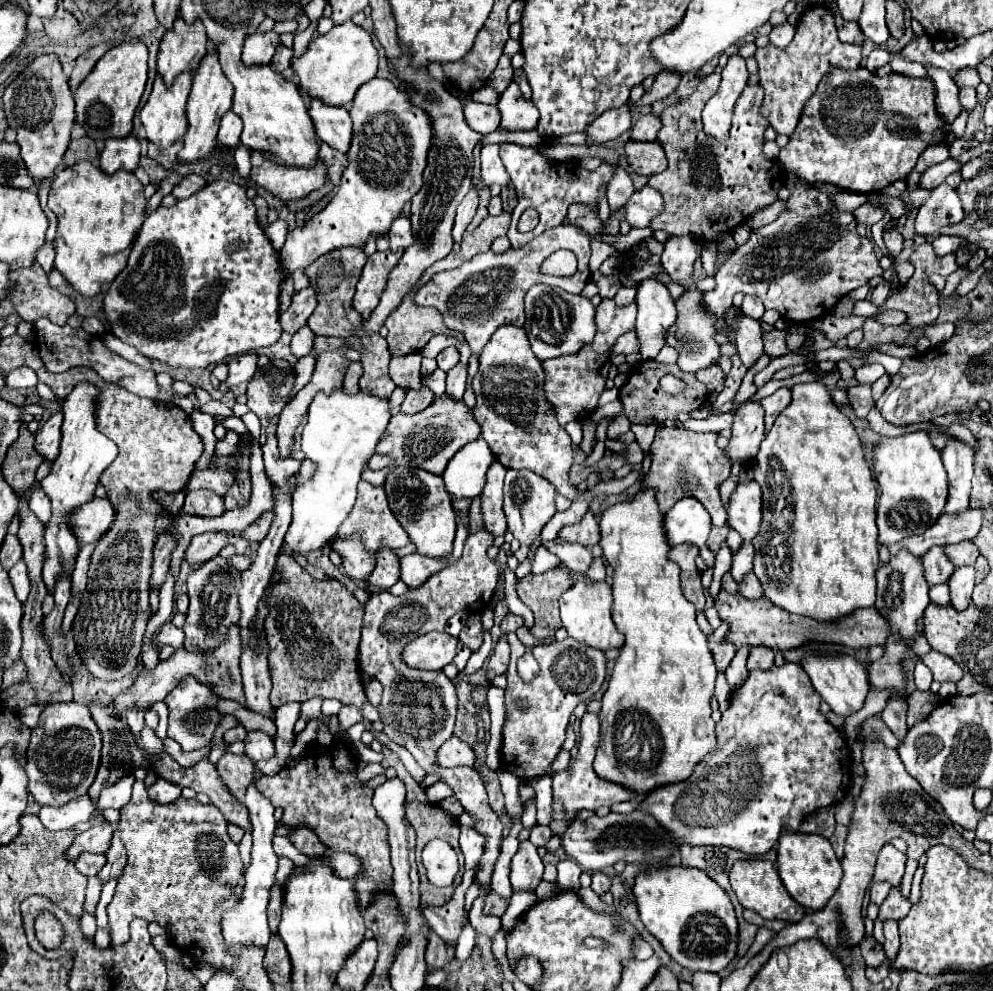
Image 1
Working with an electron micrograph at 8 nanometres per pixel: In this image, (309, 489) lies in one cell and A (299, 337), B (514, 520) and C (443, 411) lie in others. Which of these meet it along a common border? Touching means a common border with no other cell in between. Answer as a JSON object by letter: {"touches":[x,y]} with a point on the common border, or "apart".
{"A":"apart","B":"apart","C":{"touches":[383,433]}}

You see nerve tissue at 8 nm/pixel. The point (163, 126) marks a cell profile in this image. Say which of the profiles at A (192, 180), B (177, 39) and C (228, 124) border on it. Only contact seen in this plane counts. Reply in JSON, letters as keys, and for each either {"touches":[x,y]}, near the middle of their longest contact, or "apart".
{"A":"apart","B":{"touches":[174,78]},"C":"apart"}

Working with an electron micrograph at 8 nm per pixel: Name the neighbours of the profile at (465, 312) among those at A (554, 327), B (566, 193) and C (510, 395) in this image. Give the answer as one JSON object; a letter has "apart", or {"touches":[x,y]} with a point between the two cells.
{"A":{"touches":[545,284]},"B":{"touches":[539,235]},"C":{"touches":[497,329]}}

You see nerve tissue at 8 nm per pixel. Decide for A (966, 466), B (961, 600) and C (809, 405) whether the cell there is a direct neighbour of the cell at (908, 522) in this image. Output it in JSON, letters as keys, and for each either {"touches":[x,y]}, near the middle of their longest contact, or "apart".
{"A":{"touches":[947,481]},"B":"apart","C":{"touches":[875,522]}}

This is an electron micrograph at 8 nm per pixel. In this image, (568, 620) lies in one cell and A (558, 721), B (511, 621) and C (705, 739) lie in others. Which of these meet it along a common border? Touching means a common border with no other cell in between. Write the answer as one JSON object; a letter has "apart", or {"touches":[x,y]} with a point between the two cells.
{"A":{"touches":[586,645]},"B":"apart","C":{"touches":[612,618]}}

